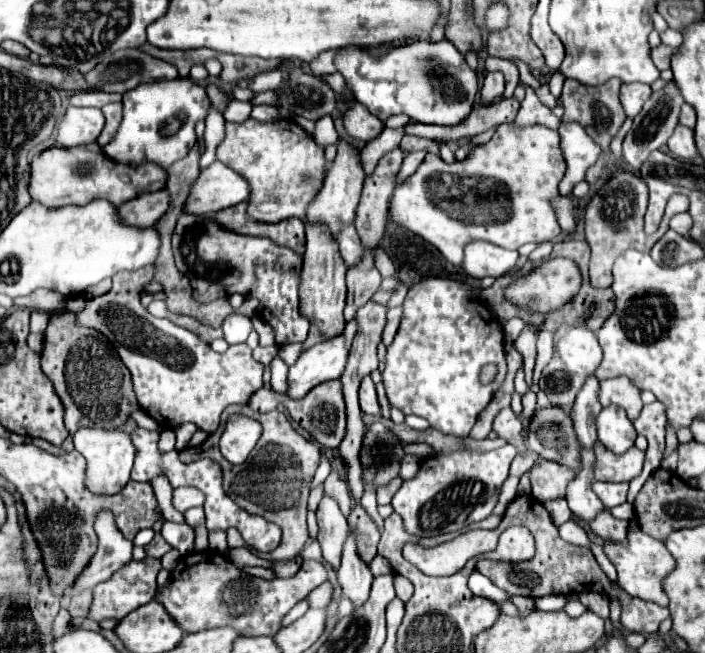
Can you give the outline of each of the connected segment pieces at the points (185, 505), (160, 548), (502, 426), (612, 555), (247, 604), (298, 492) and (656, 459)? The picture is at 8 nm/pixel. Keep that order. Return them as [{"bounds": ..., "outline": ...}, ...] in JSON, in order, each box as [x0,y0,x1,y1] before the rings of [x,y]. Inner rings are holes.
[{"bounds":[172,488,204,512],"outline":[[[178,488],[178,490],[174,490],[172,504],[178,512],[186,512],[192,506],[202,506],[204,504],[204,494],[198,492],[196,488]]]},{"bounds":[144,532,172,559],"outline":[[[160,532],[156,533],[156,538],[144,547],[147,556],[153,557],[156,559],[161,559],[167,552],[169,552],[172,547],[166,544],[166,541],[160,534]]]},{"bounds":[494,408,526,456],"outline":[[[504,408],[494,418],[494,432],[504,438],[508,444],[512,444],[520,456],[526,454],[526,442],[522,438],[522,422],[516,418],[512,408]]]},{"bounds":[604,524,676,606],"outline":[[[630,524],[630,528],[628,528],[628,544],[604,542],[604,552],[614,562],[616,570],[618,570],[620,586],[630,596],[636,596],[636,598],[648,600],[648,602],[656,602],[660,606],[668,606],[666,592],[662,590],[662,582],[664,582],[666,574],[670,574],[674,570],[676,562],[674,562],[674,556],[664,548],[664,544],[660,540],[654,540],[652,536],[642,534],[636,526]]]},{"bounds":[156,550,326,636],"outline":[[[206,550],[182,556],[172,572],[170,584],[158,590],[156,600],[162,602],[162,606],[178,622],[178,626],[182,626],[184,632],[232,626],[242,636],[266,636],[276,634],[282,628],[282,618],[286,612],[290,612],[296,602],[304,600],[316,586],[326,580],[326,566],[318,560],[306,560],[292,578],[262,580],[240,574],[240,570],[222,554]]]},{"bounds":[180,406,320,560],"outline":[[[240,406],[240,408],[234,408],[234,412],[246,414],[248,418],[254,418],[264,426],[264,432],[262,432],[256,448],[250,452],[250,456],[244,464],[232,466],[230,462],[226,462],[226,458],[218,450],[218,438],[222,436],[222,432],[226,428],[226,416],[222,416],[222,424],[220,424],[218,432],[210,434],[206,438],[206,442],[202,442],[202,446],[182,450],[180,460],[194,462],[198,458],[210,458],[212,462],[218,462],[222,468],[222,478],[224,478],[222,480],[224,492],[240,508],[248,510],[248,514],[262,516],[280,526],[282,542],[274,552],[270,552],[270,560],[290,560],[304,548],[304,544],[308,540],[306,504],[308,504],[308,492],[310,492],[310,484],[314,478],[314,470],[318,468],[318,460],[320,460],[320,448],[316,444],[308,442],[302,434],[298,434],[292,428],[292,424],[288,422],[288,418],[278,410],[272,410],[268,414],[254,414],[254,410],[250,410],[248,406]],[[258,452],[276,452],[276,454],[284,452],[284,454],[268,458],[266,464],[258,466]],[[258,470],[260,470],[260,474],[258,474]]]},{"bounds":[634,402,666,476],"outline":[[[654,402],[642,408],[640,416],[634,420],[634,428],[638,434],[646,436],[648,450],[644,462],[644,476],[650,476],[654,468],[660,466],[662,450],[664,450],[664,434],[666,434],[666,412],[662,402]]]}]

